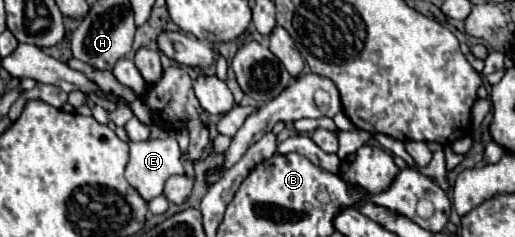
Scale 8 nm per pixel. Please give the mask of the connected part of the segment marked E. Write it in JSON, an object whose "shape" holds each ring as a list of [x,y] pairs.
{"shape":[[[174,137],[130,143],[126,179],[144,201],[162,195],[164,183],[172,173],[186,173]]]}

